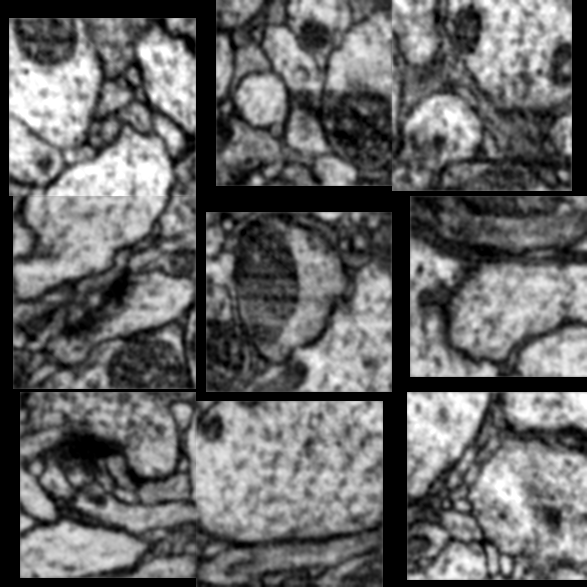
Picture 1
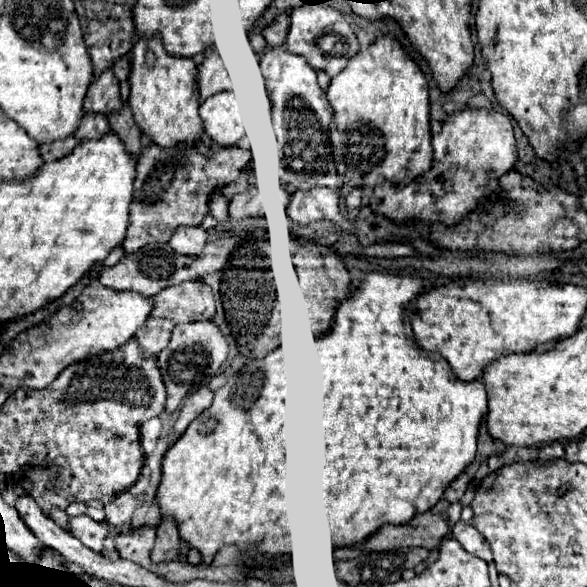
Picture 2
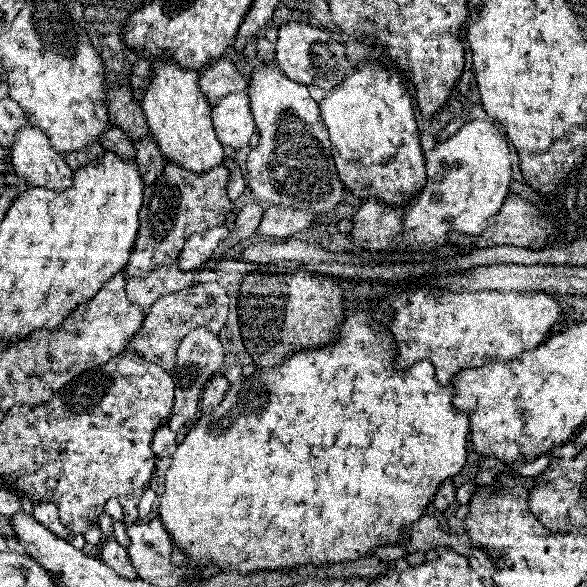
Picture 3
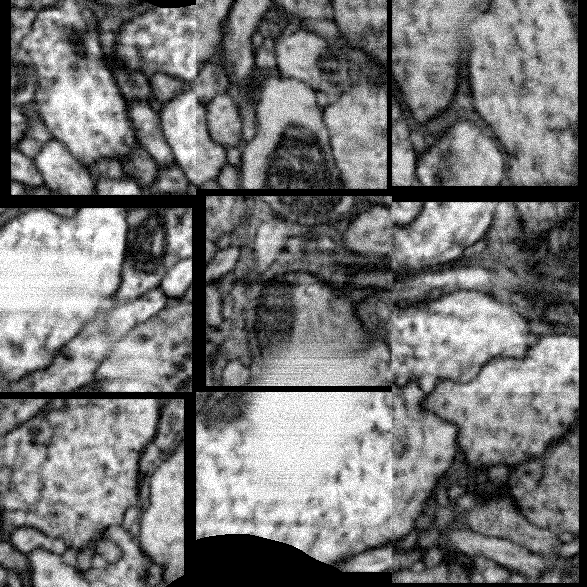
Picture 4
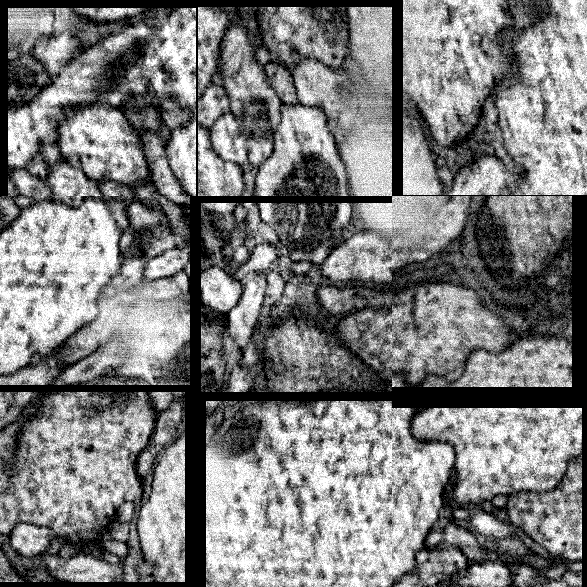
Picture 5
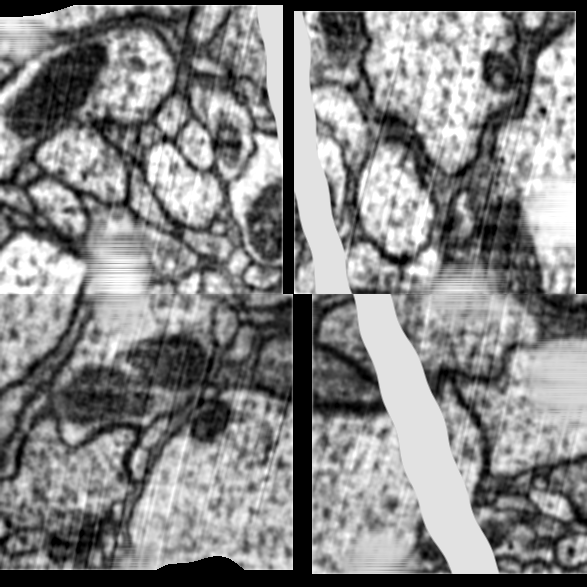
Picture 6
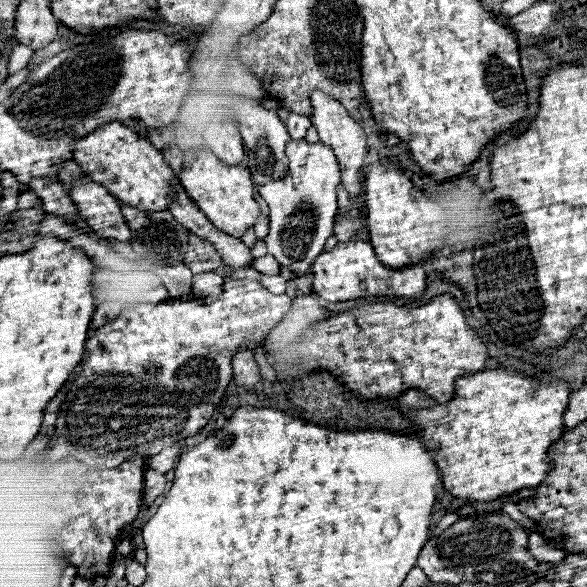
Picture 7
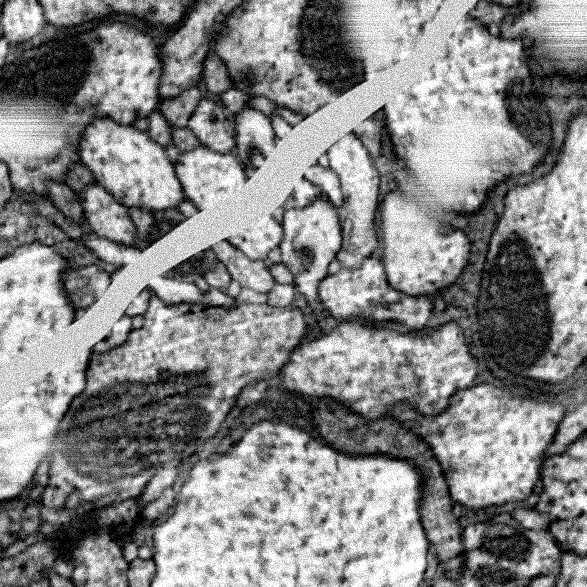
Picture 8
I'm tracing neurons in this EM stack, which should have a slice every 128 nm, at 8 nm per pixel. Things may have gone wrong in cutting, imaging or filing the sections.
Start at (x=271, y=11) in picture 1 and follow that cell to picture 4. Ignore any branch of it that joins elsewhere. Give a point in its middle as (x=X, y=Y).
(x=266, y=57)

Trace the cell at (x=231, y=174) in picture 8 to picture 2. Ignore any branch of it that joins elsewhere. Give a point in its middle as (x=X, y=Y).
(x=164, y=93)

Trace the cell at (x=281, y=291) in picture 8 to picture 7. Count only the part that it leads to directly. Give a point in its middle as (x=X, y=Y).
(x=268, y=265)

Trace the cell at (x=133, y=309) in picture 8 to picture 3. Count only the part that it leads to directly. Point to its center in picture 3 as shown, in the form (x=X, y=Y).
(x=199, y=250)

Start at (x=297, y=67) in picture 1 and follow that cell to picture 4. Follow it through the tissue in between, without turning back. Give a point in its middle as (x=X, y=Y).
(x=289, y=170)

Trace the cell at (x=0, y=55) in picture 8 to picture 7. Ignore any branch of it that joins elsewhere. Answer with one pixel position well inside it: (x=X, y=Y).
(x=20, y=59)

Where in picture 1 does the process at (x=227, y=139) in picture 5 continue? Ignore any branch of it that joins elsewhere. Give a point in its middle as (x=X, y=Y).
(x=262, y=98)

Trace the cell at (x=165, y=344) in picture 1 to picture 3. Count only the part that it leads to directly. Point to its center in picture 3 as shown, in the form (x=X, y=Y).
(x=95, y=436)

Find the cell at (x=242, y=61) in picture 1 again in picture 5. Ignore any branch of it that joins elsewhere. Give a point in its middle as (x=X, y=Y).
(x=214, y=102)

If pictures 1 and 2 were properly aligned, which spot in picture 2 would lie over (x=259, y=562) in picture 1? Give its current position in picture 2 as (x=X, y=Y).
(x=249, y=556)

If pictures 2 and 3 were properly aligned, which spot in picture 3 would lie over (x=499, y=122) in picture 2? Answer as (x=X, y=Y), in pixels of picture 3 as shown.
(x=487, y=124)

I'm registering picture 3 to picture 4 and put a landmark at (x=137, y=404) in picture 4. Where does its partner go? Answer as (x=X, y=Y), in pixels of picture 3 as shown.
(x=149, y=397)

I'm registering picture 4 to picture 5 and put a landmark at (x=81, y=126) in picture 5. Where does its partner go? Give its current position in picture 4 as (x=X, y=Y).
(x=84, y=117)

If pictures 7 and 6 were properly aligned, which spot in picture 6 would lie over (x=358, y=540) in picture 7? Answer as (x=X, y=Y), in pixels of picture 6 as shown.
(x=348, y=534)

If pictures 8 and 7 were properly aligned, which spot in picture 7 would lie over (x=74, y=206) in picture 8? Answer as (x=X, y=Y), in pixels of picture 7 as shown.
(x=82, y=215)

